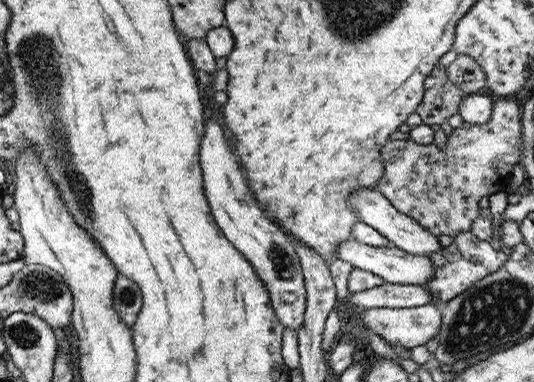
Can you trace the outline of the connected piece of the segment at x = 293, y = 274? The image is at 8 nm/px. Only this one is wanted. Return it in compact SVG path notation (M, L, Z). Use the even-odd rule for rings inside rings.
M215 118L204 123L203 138L199 142L199 166L204 195L214 223L234 249L246 258L257 278L267 289L270 306L280 326L294 329L297 333L304 320L306 299L299 257L283 231L276 227L260 209L247 185L238 159Z

